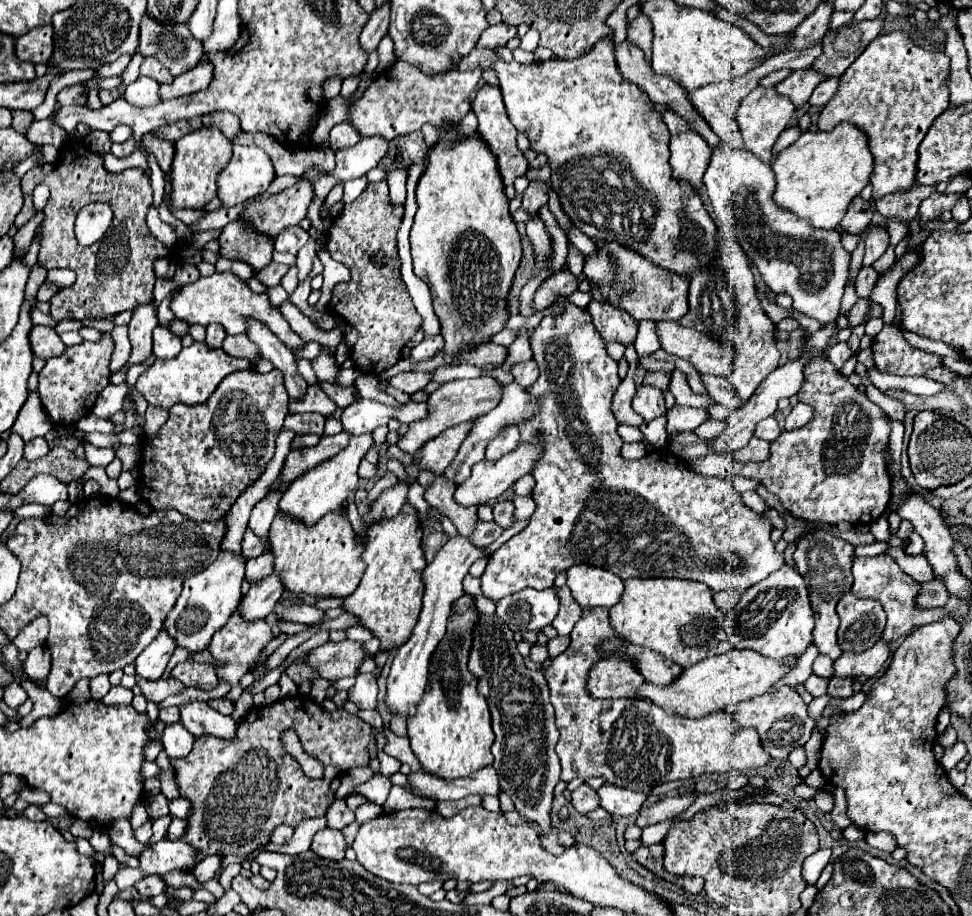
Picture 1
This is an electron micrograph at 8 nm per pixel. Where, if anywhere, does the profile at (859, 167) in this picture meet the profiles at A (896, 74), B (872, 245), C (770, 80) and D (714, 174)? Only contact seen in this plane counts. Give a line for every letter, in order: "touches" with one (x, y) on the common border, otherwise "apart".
A: touches (861, 131)
B: apart
C: apart
D: touches (791, 210)

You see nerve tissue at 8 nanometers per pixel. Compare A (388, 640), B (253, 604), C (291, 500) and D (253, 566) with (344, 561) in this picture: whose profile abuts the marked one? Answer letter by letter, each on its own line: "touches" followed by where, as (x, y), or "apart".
A: touches (361, 574)
B: touches (279, 581)
C: touches (303, 522)
D: touches (272, 560)

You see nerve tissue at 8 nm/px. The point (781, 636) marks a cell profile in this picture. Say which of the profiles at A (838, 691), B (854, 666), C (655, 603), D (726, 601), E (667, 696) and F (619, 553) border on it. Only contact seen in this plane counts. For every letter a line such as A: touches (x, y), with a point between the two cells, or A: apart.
A: apart
B: apart
C: touches (726, 632)
D: touches (735, 606)
E: touches (758, 654)
F: touches (764, 579)

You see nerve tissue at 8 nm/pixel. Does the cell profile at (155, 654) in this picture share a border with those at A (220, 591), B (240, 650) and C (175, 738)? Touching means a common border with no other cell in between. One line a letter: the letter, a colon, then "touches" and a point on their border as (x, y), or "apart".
A: touches (170, 637)
B: apart
C: apart

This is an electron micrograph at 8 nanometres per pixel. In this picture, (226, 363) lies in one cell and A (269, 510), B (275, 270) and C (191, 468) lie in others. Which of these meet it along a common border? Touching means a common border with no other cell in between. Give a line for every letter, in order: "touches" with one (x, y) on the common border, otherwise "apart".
A: apart
B: apart
C: touches (211, 394)

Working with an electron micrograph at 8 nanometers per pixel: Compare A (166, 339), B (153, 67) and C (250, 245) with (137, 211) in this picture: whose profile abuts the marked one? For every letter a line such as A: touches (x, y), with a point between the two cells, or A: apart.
A: apart
B: apart
C: apart

